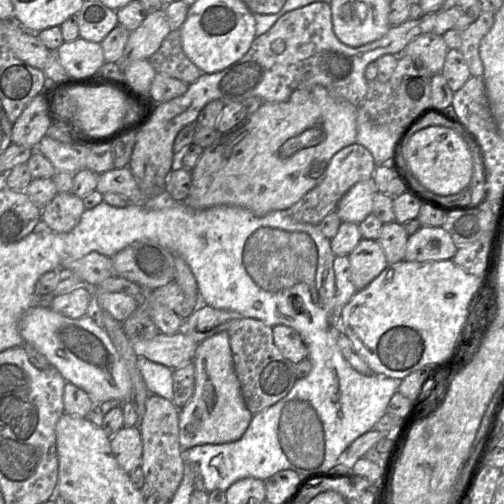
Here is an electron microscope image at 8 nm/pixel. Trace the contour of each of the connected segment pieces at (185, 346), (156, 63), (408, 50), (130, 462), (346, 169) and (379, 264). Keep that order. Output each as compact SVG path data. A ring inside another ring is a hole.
M182 331L173 335L159 333L150 340L131 340L132 348L138 357L176 370L188 362L193 362L198 343Z
M180 30L171 31L160 48L148 60L156 73L178 79L186 84L195 82L202 74L185 55Z
M426 33L408 43L403 54L418 61L434 75L441 73L448 49L442 35Z
M137 426L122 427L110 438L110 445L119 466L126 473L140 467L143 443Z
M353 143L346 146L331 158L323 180L285 211L297 222L319 225L327 214L336 209L340 199L352 186L360 181L373 178L376 166L372 154L363 145Z
M361 239L348 258L357 291L367 287L389 264L381 245L374 239Z

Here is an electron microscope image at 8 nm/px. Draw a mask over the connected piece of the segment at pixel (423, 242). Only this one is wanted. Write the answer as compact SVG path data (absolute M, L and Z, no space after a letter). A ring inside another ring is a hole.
M421 226L407 241L405 260L435 261L452 259L458 247L443 227Z

